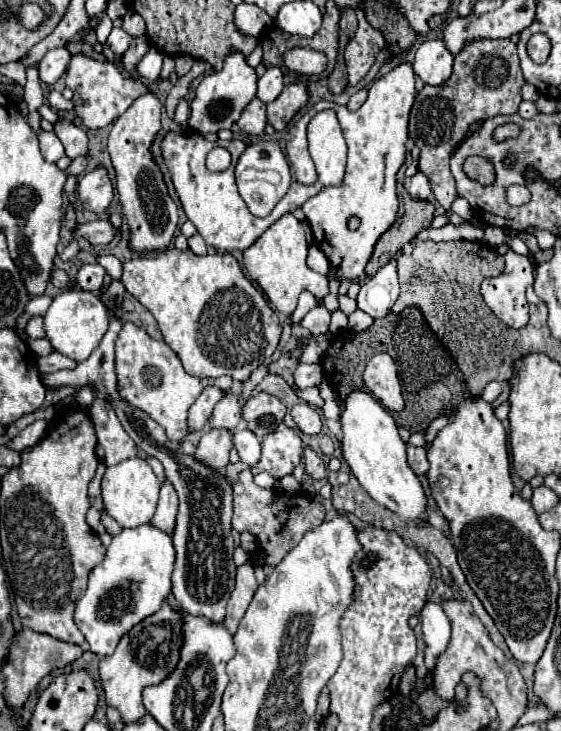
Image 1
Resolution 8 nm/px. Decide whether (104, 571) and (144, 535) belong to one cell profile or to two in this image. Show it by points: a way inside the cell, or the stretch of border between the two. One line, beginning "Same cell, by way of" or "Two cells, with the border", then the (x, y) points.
Same cell, by way of (120, 571)

